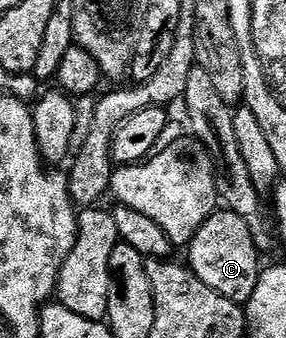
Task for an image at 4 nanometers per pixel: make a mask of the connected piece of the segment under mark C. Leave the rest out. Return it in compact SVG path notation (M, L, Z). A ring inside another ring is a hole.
M222 208L207 220L188 244L190 270L200 281L208 284L220 296L239 304L246 304L256 288L260 265L260 251L252 240L248 224L236 212Z

